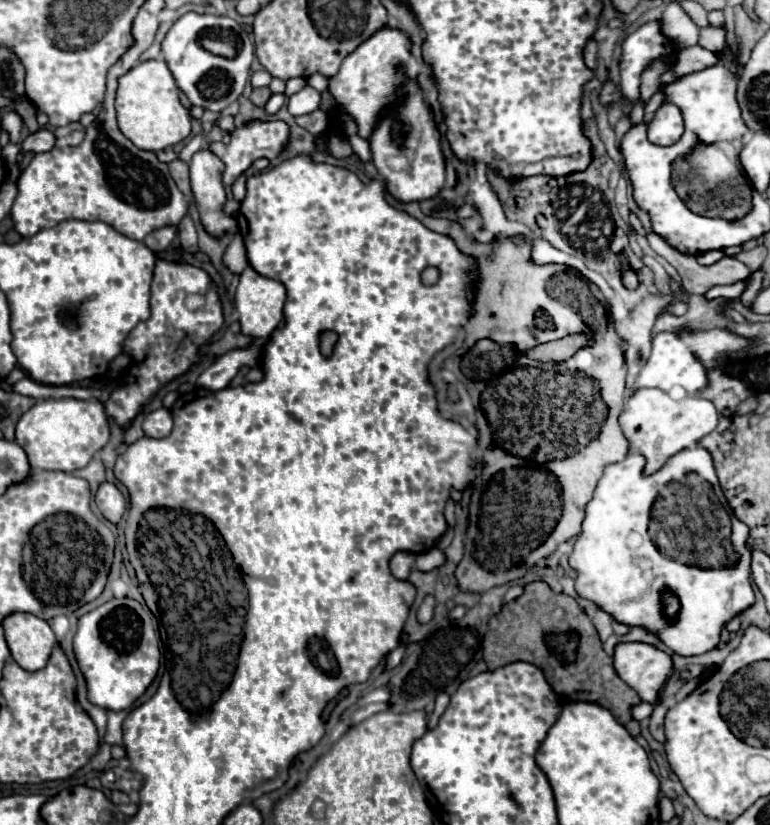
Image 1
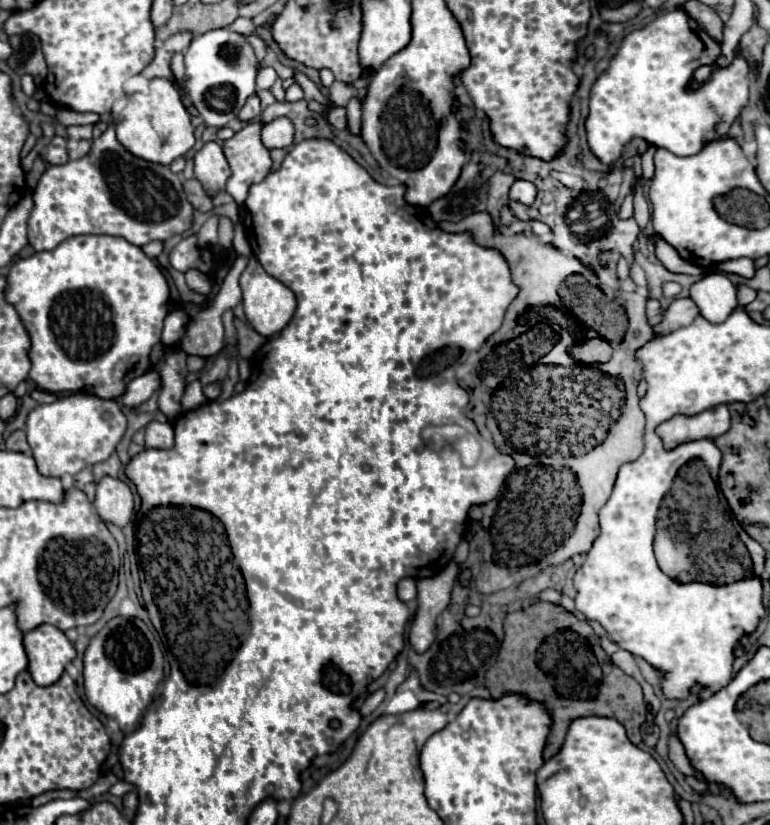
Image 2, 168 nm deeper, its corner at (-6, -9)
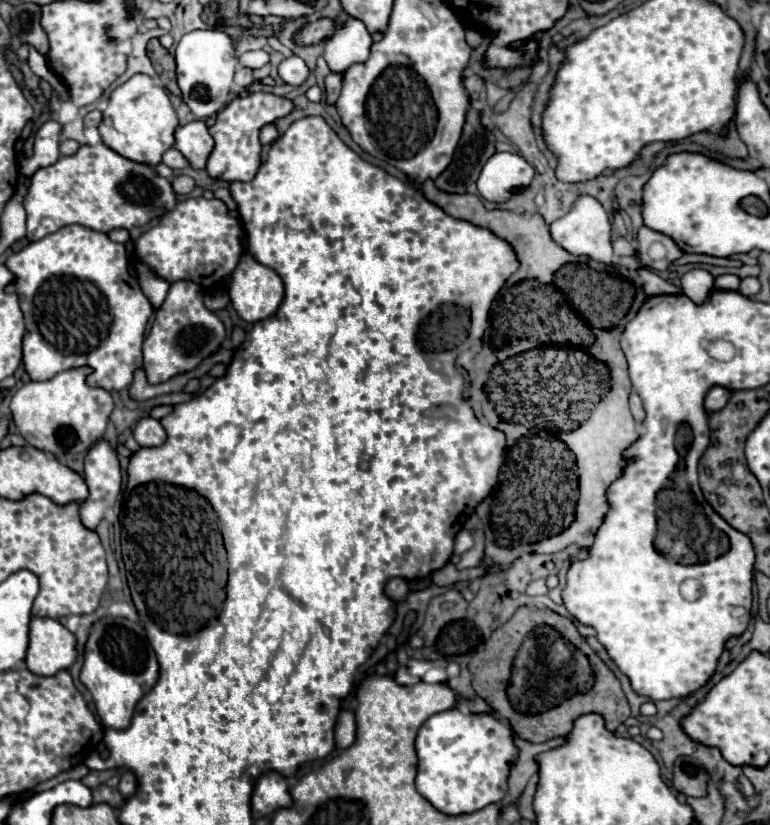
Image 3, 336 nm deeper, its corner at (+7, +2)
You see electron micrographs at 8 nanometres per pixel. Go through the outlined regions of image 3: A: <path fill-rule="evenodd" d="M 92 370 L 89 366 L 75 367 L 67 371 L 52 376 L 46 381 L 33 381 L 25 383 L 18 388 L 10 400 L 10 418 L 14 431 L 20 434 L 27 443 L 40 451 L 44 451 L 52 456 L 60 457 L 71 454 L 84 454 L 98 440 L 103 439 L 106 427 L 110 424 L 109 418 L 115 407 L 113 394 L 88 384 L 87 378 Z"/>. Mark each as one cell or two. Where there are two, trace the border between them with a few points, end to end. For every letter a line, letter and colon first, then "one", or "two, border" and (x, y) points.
A: one

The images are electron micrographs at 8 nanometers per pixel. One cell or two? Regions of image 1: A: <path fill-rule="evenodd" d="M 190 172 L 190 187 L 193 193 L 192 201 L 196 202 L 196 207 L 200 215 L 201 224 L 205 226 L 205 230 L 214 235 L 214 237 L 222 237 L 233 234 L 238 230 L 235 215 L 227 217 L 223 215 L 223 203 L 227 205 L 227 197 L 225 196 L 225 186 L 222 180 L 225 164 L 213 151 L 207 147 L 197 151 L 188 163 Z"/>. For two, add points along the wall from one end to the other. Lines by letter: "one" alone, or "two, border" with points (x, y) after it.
A: one

